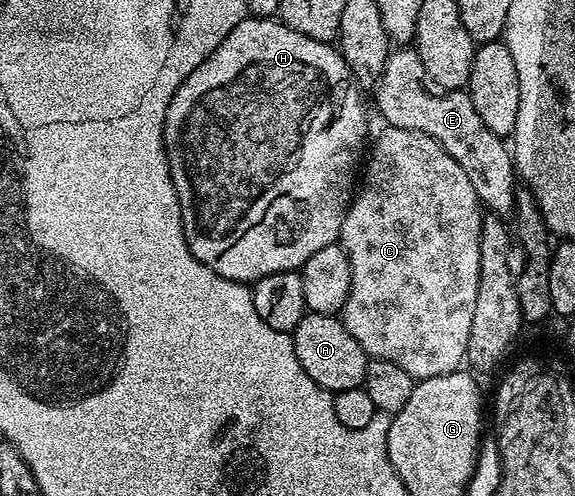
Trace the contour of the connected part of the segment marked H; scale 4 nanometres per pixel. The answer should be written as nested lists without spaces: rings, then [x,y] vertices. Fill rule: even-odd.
[[[246,17],[242,19],[239,25],[235,25],[235,29],[231,29],[231,33],[227,33],[225,40],[222,41],[222,43],[203,61],[203,65],[199,65],[199,69],[192,71],[192,73],[181,82],[179,89],[175,93],[175,97],[171,97],[171,105],[167,109],[165,128],[163,129],[165,157],[169,162],[171,181],[175,185],[177,200],[181,206],[181,227],[185,230],[185,240],[191,249],[191,253],[200,263],[207,265],[215,273],[219,273],[219,277],[230,279],[236,283],[252,285],[256,283],[258,279],[267,277],[271,273],[298,270],[310,257],[312,257],[312,255],[314,255],[314,253],[319,253],[319,249],[323,249],[327,245],[331,245],[340,240],[341,226],[345,220],[345,214],[349,211],[349,205],[353,202],[355,184],[359,179],[359,168],[363,163],[363,152],[367,147],[367,139],[365,143],[365,103],[361,100],[361,94],[363,94],[362,88],[354,82],[354,77],[352,73],[349,72],[349,67],[345,63],[345,58],[343,58],[340,50],[338,50],[333,43],[324,43],[323,41],[315,41],[311,37],[303,37],[303,33],[295,33],[295,29],[291,29],[286,23],[282,23],[273,17]]]

